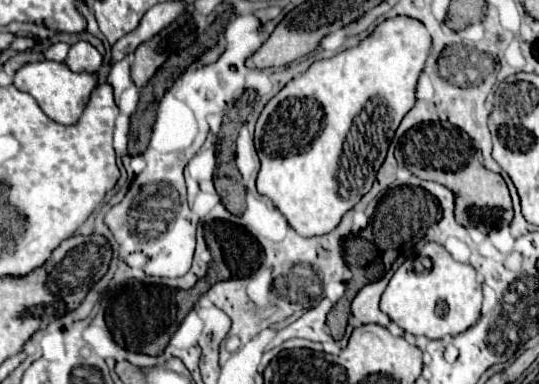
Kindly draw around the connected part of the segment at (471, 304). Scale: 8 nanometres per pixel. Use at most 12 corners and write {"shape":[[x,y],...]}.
{"shape":[[427,243],[395,271],[381,311],[441,339],[477,323],[475,269]]}

